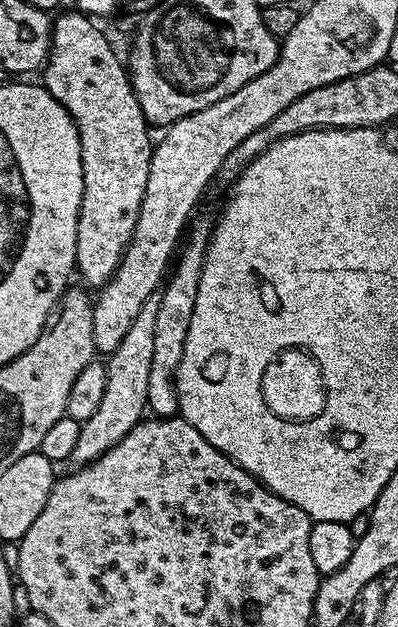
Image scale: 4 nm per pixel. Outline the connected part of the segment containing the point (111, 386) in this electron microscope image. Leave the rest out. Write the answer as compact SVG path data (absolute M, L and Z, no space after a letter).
M159 295L146 298L142 310L134 317L130 330L122 338L118 350L107 353L104 369L106 370L106 390L102 393L102 402L90 418L82 421L78 430L78 443L74 446L71 463L83 466L94 462L106 450L118 446L134 426L145 419L148 412L146 389L150 386L150 362L154 355L154 317L158 314Z

